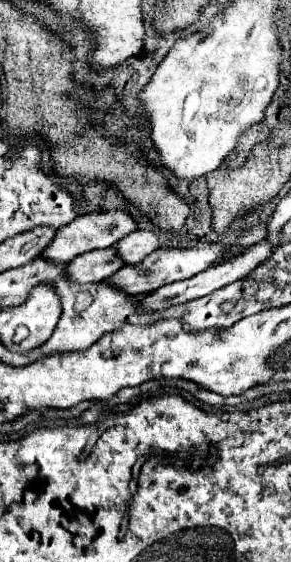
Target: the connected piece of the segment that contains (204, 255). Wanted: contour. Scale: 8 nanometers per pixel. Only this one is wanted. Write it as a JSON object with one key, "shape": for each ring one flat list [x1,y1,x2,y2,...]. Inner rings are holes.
{"shape":[[201,242,189,250,159,248,159,250,151,252,147,258,143,258,139,264,125,264,107,282,117,286,119,290,125,290,131,296,145,296,145,294,149,294,149,292,153,292,165,284,171,284,177,280,187,280,187,278,199,274,201,270,207,270,209,266,215,264,215,260,223,258,225,252,227,252,227,246,223,246,223,244,201,244]]}

